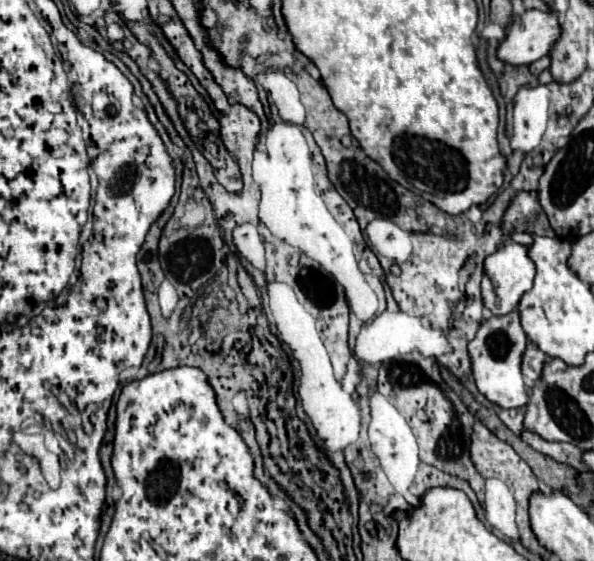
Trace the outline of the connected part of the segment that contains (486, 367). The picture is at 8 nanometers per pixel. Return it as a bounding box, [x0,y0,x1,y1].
[468,310,530,408]

